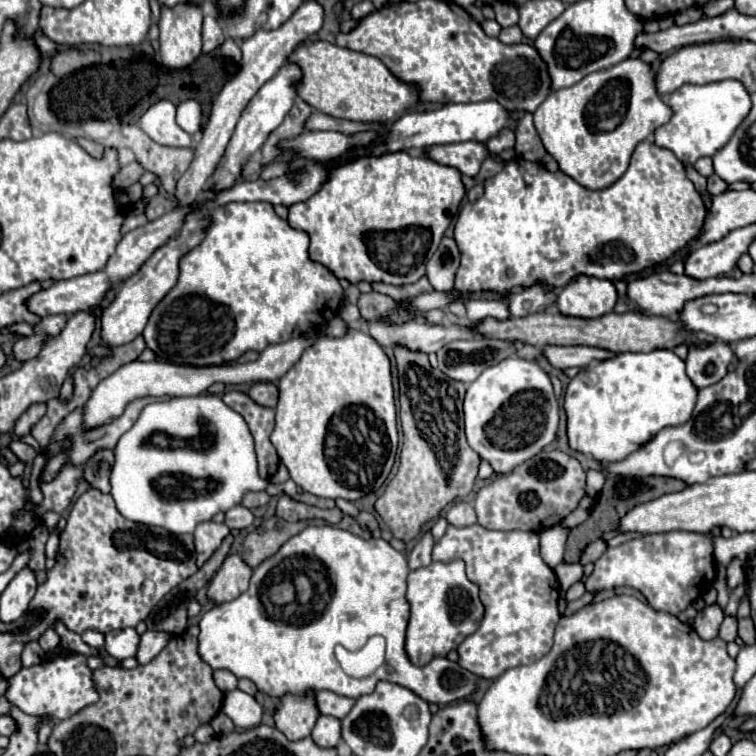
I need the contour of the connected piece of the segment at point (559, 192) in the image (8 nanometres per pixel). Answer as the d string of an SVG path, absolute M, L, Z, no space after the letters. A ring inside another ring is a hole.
M647 140L637 144L627 172L617 182L613 182L611 186L607 186L603 190L589 190L589 188L581 186L579 182L575 182L573 178L569 178L567 174L563 174L561 170L549 172L547 168L539 166L537 162L513 158L511 162L507 162L507 166L497 176L493 176L491 180L485 180L485 192L477 202L467 202L459 210L459 218L457 218L455 228L453 228L453 240L457 242L457 248L459 248L459 254L461 254L459 268L457 268L457 274L455 274L455 290L461 290L461 292L489 292L489 290L491 292L509 292L509 290L513 290L517 286L519 288L529 288L529 286L535 286L535 284L543 284L543 286L549 286L549 288L563 288L571 280L579 278L579 276L619 280L619 278L623 278L627 274L639 274L645 268L657 266L657 264L673 258L677 250L687 246L687 242L693 240L695 234L701 230L705 212L707 210L705 210L705 204L703 204L699 192L693 188L693 182L685 176L685 168L675 158L675 154L661 148L661 146L657 146L657 144L653 144L653 142L647 142ZM507 270L511 270L513 276L507 276Z

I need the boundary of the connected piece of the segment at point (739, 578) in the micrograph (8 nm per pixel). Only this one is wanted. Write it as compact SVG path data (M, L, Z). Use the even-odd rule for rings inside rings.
M733 560L727 566L727 586L729 586L729 590L733 590L741 582L745 582L745 564L741 560Z

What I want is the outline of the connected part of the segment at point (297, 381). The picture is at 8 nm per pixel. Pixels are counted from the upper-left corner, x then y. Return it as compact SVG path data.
M321 328L313 330L315 340L303 350L297 364L293 364L279 380L277 424L271 442L277 448L281 462L289 468L291 480L305 492L321 498L357 500L373 490L379 490L387 480L397 452L397 422L395 398L391 386L391 362L383 348L363 330L347 328L345 336L327 336Z

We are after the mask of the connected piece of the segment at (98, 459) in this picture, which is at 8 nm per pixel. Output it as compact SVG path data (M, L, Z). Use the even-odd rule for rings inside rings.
M113 450L97 452L85 466L85 480L99 492L109 492L109 470L113 468Z

